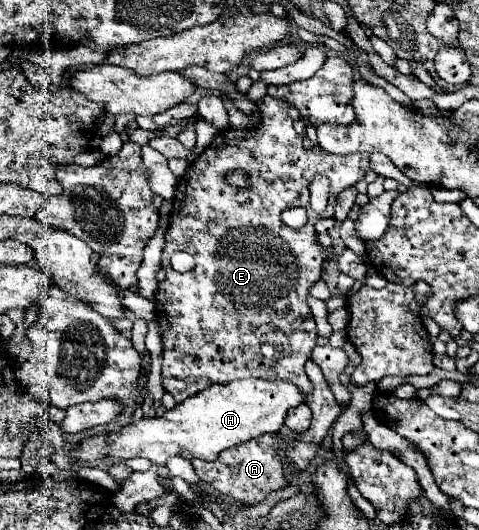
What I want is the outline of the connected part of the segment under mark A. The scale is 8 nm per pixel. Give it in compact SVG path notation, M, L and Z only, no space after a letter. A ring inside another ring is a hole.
M264 434L264 436L254 438L242 446L234 446L234 448L224 450L216 462L192 460L192 466L194 466L200 480L212 484L222 494L228 494L228 496L232 496L240 502L246 502L246 504L258 504L270 492L286 486L284 466L278 458L278 452L282 446L284 446L284 442L278 434Z

